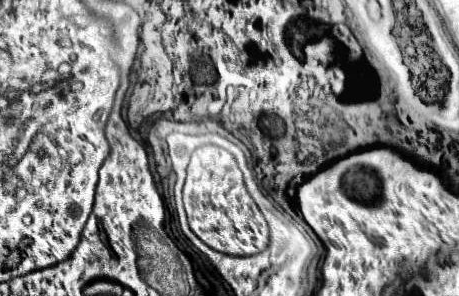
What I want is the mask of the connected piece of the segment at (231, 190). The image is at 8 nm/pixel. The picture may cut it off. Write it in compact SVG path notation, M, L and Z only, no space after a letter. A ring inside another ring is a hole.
M199 147L187 167L187 181L183 187L183 201L189 217L191 231L211 249L227 255L257 255L269 243L269 227L259 211L257 203L251 199L243 183L243 173L237 167L235 157L217 147Z

